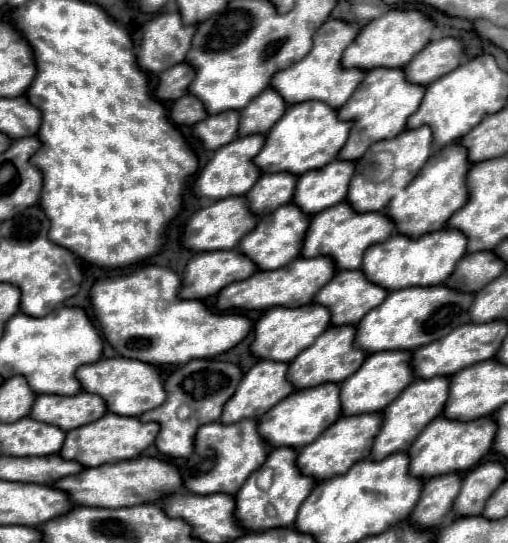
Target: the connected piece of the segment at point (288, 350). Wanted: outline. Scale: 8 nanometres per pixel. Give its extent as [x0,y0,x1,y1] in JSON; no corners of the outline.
[250,304,330,362]

